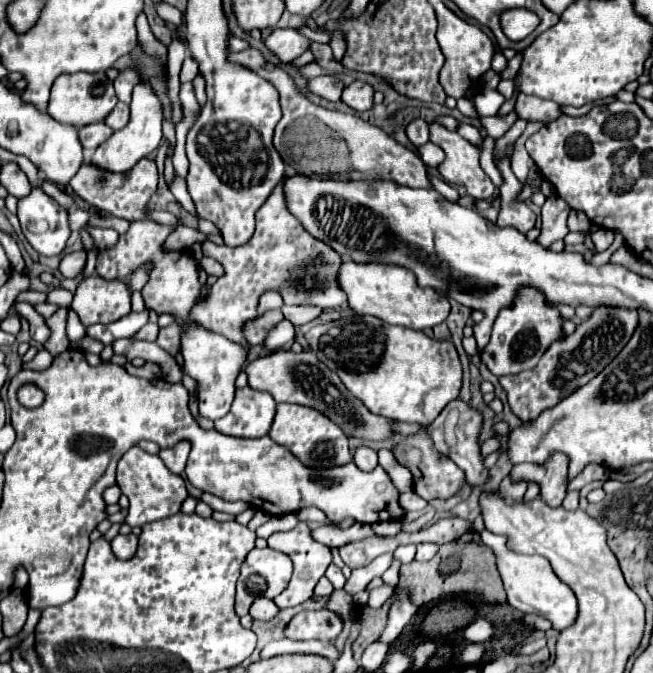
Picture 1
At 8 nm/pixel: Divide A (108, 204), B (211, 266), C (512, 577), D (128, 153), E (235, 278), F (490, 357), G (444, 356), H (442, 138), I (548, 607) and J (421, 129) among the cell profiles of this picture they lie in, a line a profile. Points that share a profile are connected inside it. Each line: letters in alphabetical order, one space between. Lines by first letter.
A
B
C I
D
E
F
G
H
J

